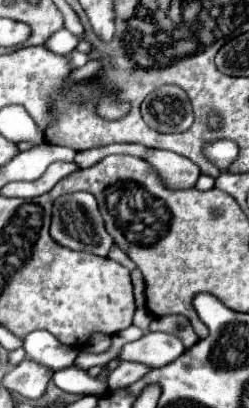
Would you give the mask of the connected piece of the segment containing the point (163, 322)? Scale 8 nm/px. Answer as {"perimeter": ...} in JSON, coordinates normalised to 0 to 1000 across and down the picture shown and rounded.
{"perimeter":[[[663,772],[663,777],[622,777],[598,797],[598,811],[655,811],[655,816],[687,816],[687,821],[711,821],[743,855],[775,850],[799,831],[759,792],[759,782],[727,777],[727,772]]]}

